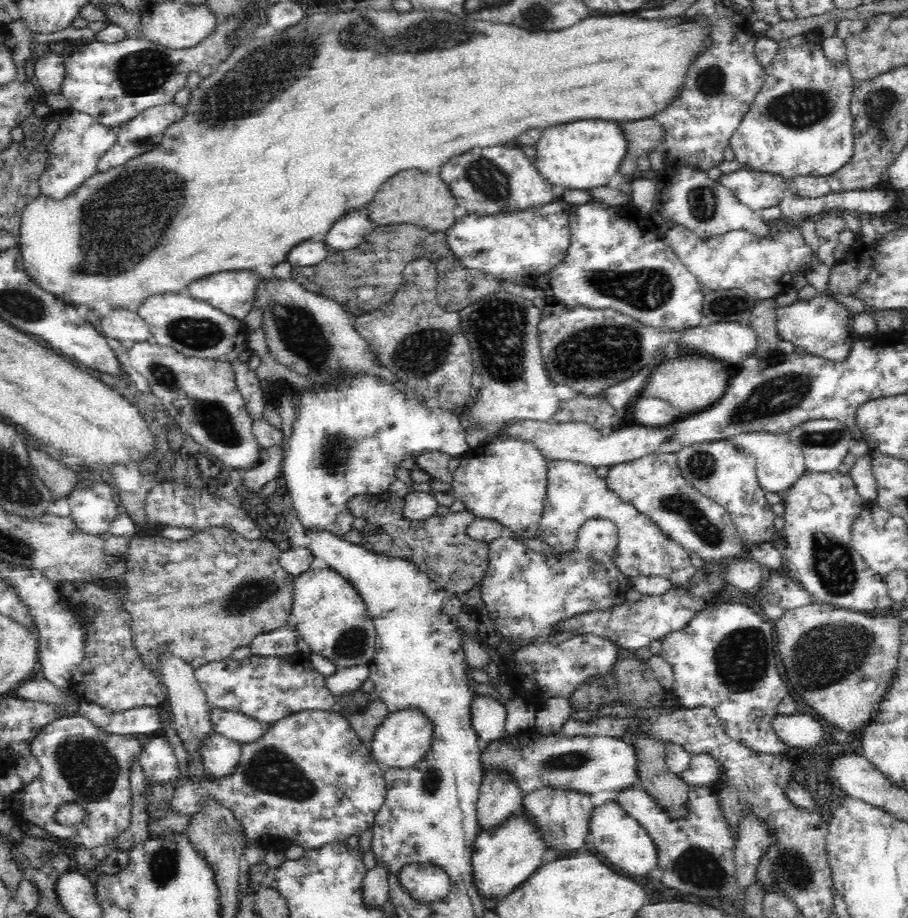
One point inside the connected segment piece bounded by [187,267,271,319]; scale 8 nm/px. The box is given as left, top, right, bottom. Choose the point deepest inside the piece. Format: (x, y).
(230, 290)

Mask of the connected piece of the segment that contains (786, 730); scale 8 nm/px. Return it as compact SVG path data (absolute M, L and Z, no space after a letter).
M774 714L774 718L770 718L771 731L788 748L802 747L807 750L816 746L824 736L823 727L817 718L808 714Z

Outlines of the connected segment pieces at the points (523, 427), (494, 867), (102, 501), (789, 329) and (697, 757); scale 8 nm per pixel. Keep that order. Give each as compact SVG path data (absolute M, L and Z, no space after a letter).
M521 421L512 424L506 432L488 438L486 443L492 442L494 438L502 438L508 433L520 435L524 439L532 439L536 443L536 447L540 447L542 453L550 461L556 459L578 462L600 471L602 468L640 460L640 458L650 456L650 454L656 454L666 442L670 443L670 440L676 436L676 426L674 424L670 424L670 426L646 426L628 422L628 424L623 423L621 426L613 428L610 434L601 434L600 430L585 422L560 424L556 422Z
M524 804L502 822L479 828L475 834L474 881L482 891L484 898L500 898L520 888L546 862L546 854L550 852L550 843L546 841L543 826L531 816Z
M76 488L70 494L71 517L76 526L86 534L104 534L110 530L110 522L121 510L112 498L99 496L92 488Z
M817 294L812 298L797 299L792 304L776 304L773 310L774 328L778 341L792 342L808 353L828 359L841 359L850 350L850 344L858 338L853 330L854 313L848 306L834 301L828 295Z
M693 749L690 766L684 771L682 779L686 779L690 786L710 787L720 774L721 764L710 752Z

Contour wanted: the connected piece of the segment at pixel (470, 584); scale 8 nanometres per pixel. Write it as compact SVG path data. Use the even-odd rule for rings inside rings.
M386 492L380 496L362 494L350 500L352 513L367 520L362 529L361 545L390 558L413 562L420 572L427 574L438 588L451 596L460 596L475 588L486 572L490 552L488 541L475 539L468 533L468 526L476 518L476 513L464 509L461 512L449 511L444 516L436 513L422 522L408 522L402 518L403 499Z

